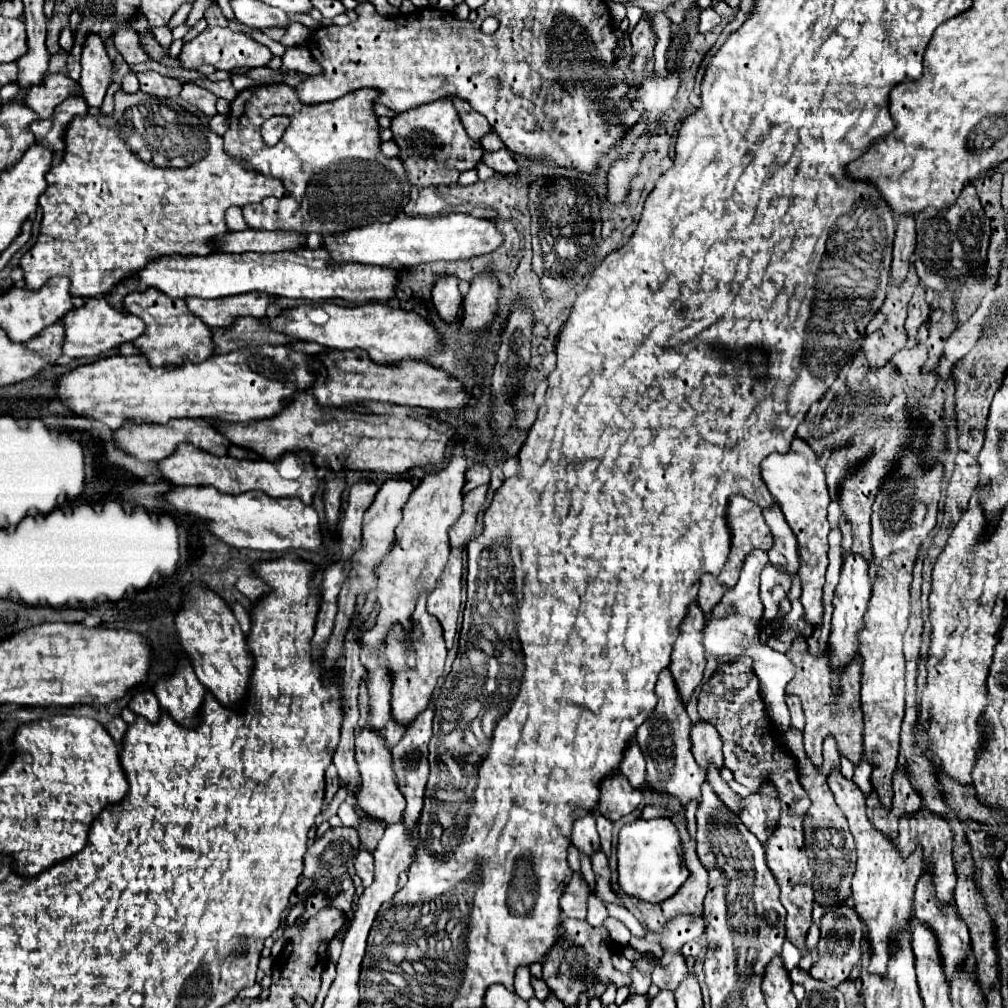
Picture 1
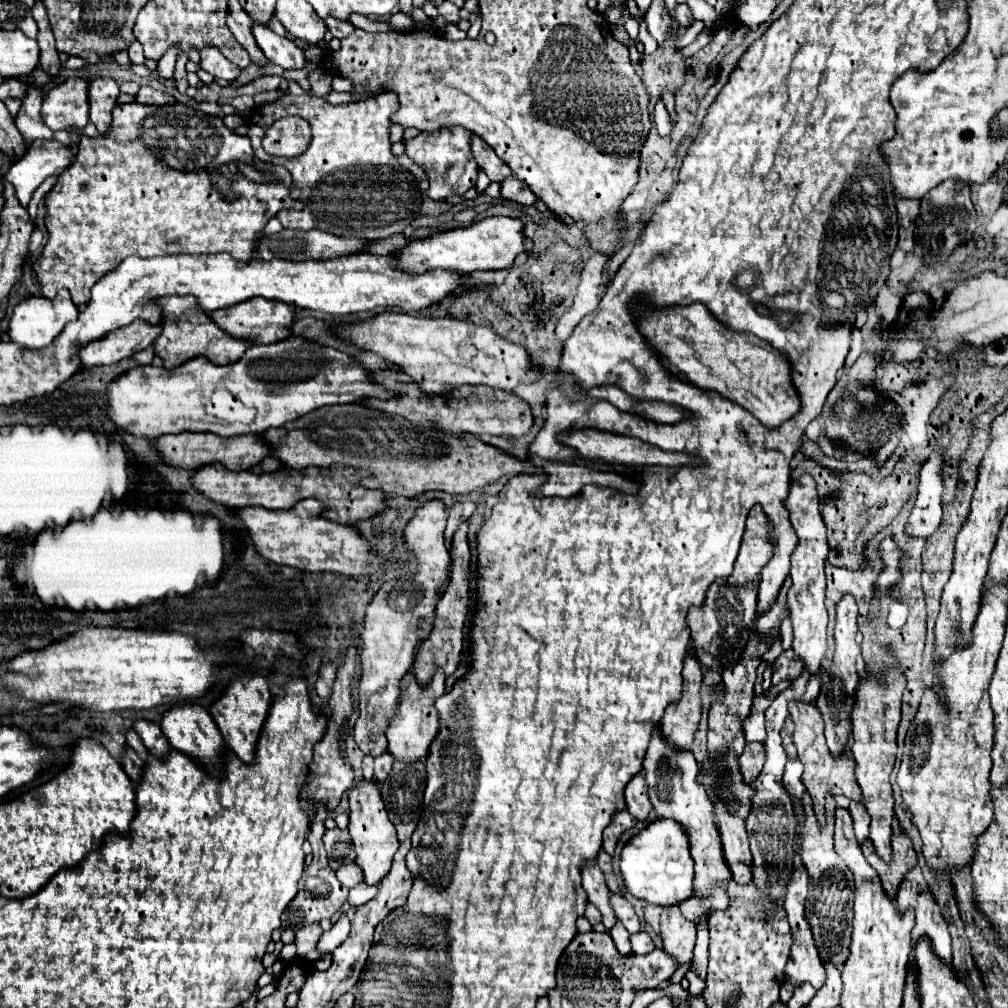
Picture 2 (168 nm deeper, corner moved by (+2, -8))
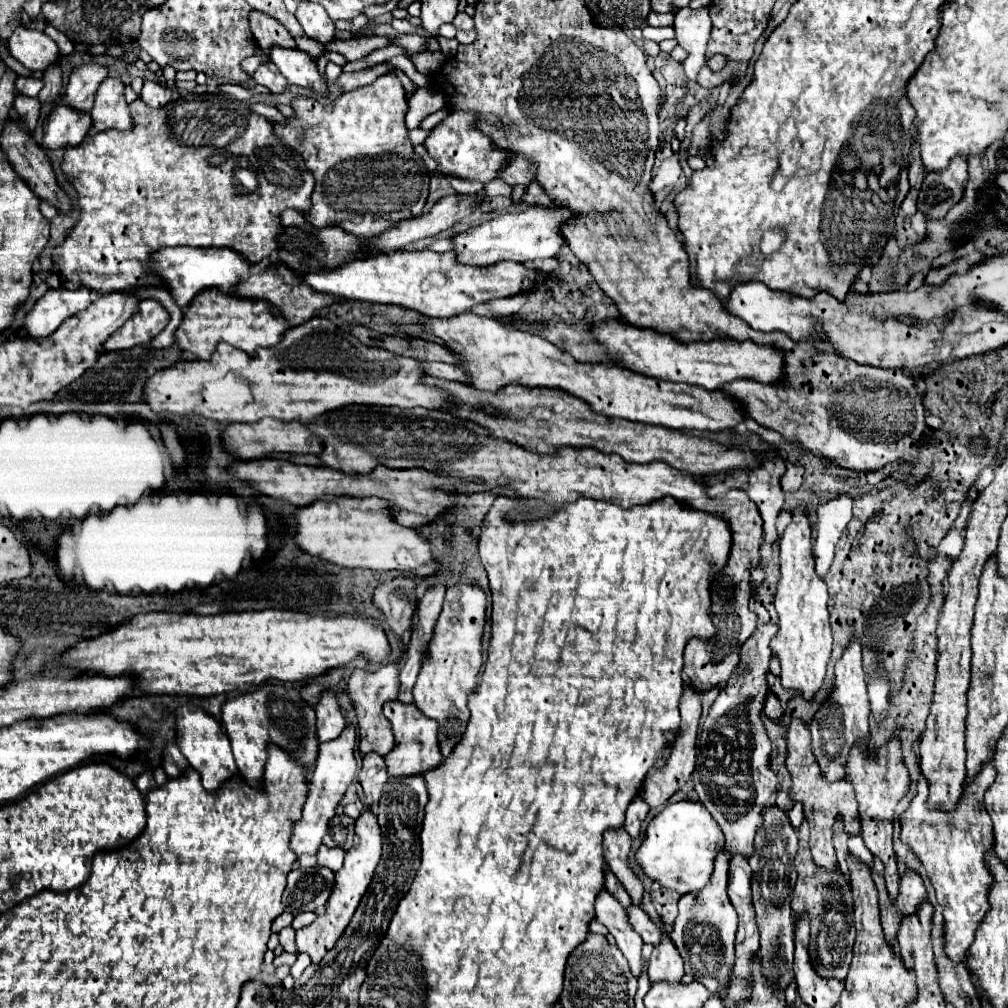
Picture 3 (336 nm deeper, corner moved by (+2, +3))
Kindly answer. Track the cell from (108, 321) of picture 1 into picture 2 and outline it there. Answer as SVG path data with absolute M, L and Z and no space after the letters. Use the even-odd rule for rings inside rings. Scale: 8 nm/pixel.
M132 322L120 330L114 330L102 340L96 340L80 350L80 360L84 368L114 364L122 358L130 358L132 354L148 348L162 332L162 326L152 326L148 322Z

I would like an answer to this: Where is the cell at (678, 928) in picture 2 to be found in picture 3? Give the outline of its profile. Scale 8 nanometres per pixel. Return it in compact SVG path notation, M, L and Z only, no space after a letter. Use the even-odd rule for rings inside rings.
M662 931L660 943L654 947L654 953L650 957L650 969L648 969L650 981L670 981L676 983L684 975L684 961L680 959L680 953L676 951L676 945L670 939L670 931Z

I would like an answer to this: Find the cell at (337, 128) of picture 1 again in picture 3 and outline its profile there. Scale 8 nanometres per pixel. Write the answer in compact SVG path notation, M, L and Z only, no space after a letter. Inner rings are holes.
M386 73L366 87L342 93L332 103L324 105L322 97L296 95L290 103L294 117L288 117L286 123L274 123L274 135L302 155L316 185L322 185L322 193L316 193L322 195L322 227L340 227L356 237L366 237L382 233L402 219L418 217L428 197L430 177L424 161L414 153L408 141L408 129L404 125L408 99L400 79L394 73Z

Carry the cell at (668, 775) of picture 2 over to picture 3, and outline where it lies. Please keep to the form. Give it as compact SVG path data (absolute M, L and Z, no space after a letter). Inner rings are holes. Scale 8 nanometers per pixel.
M722 849L720 855L716 857L714 871L706 887L696 895L687 893L680 897L678 901L680 913L672 927L672 939L684 959L684 969L686 973L692 975L685 974L681 982L688 984L693 980L700 981L712 993L718 991L718 983L726 981L734 961L734 933L738 925L738 915L728 899L726 887L728 887L728 853L726 849Z

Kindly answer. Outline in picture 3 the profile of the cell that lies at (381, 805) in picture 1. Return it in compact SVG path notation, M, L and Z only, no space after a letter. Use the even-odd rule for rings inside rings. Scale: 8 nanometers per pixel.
M364 809L362 815L356 819L356 835L354 835L354 845L352 849L346 853L346 861L344 867L340 871L336 871L336 885L334 891L328 899L326 905L326 913L320 915L316 921L312 921L308 927L302 927L296 931L296 947L302 953L308 953L312 957L312 963L318 963L338 941L338 937L344 933L346 925L350 923L362 895L366 893L370 881L374 876L374 869L382 857L382 839L384 833L378 825L378 817L372 809Z

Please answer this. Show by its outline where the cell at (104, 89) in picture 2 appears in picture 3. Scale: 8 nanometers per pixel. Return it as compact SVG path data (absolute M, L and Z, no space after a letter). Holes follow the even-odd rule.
M108 77L104 83L100 83L90 115L96 131L130 131L134 127L128 103L124 99L124 83L120 79Z

